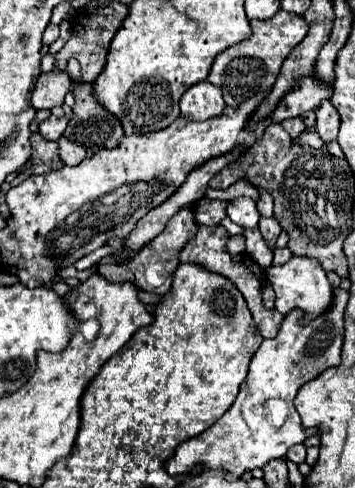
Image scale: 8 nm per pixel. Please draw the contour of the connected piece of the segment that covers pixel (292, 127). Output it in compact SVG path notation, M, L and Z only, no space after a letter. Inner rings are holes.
M285 120L285 122L281 122L281 126L289 132L289 136L295 140L301 132L305 132L305 124L303 124L303 120Z

